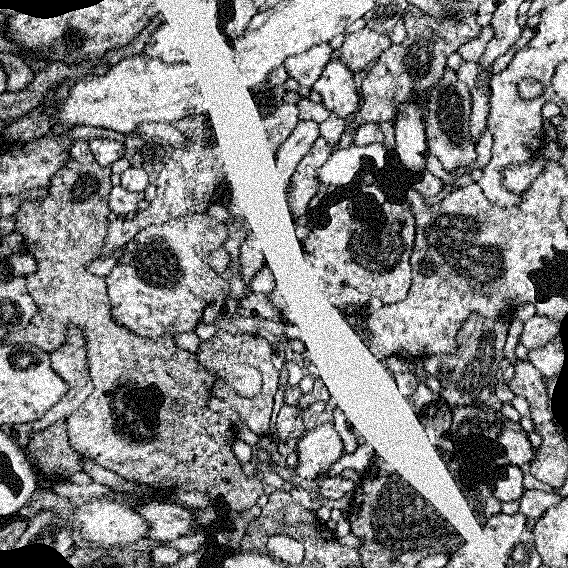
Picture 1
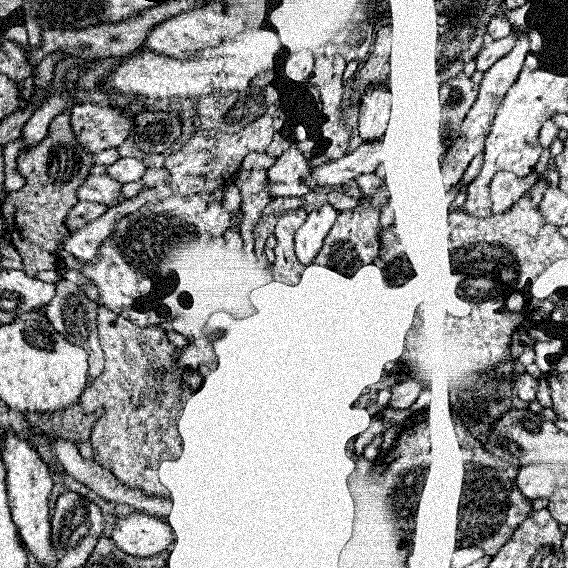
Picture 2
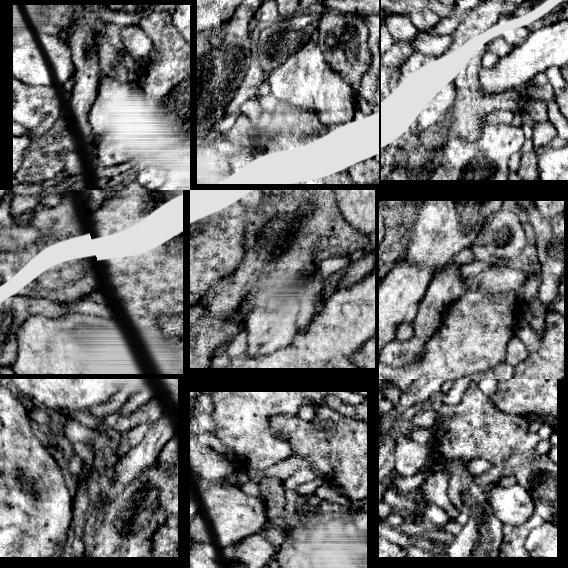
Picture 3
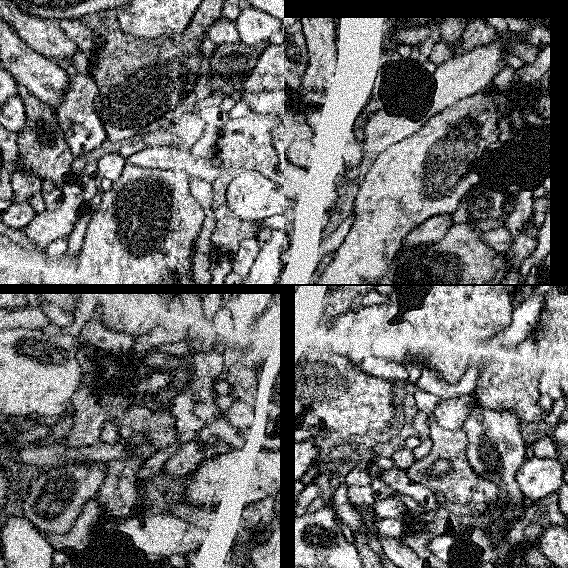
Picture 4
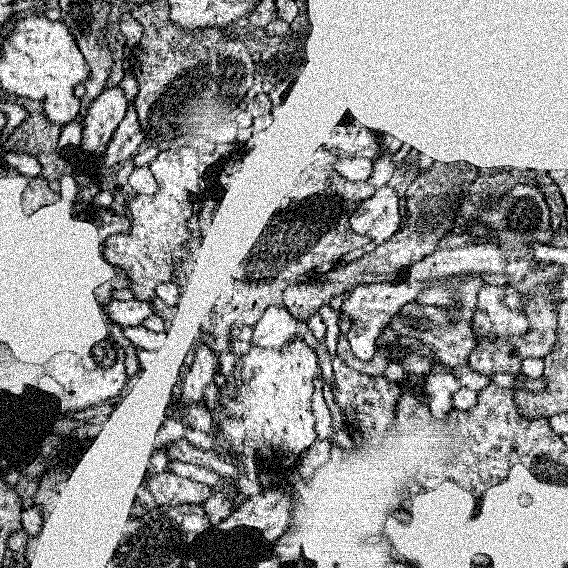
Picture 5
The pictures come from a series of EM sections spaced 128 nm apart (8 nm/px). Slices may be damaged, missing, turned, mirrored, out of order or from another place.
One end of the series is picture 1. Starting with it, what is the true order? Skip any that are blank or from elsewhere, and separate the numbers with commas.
1, 2, 4, 3, 5

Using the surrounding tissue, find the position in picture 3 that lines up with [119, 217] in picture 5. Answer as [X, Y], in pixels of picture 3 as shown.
[100, 204]

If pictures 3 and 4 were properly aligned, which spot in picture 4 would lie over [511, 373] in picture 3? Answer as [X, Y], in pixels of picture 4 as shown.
[510, 318]

